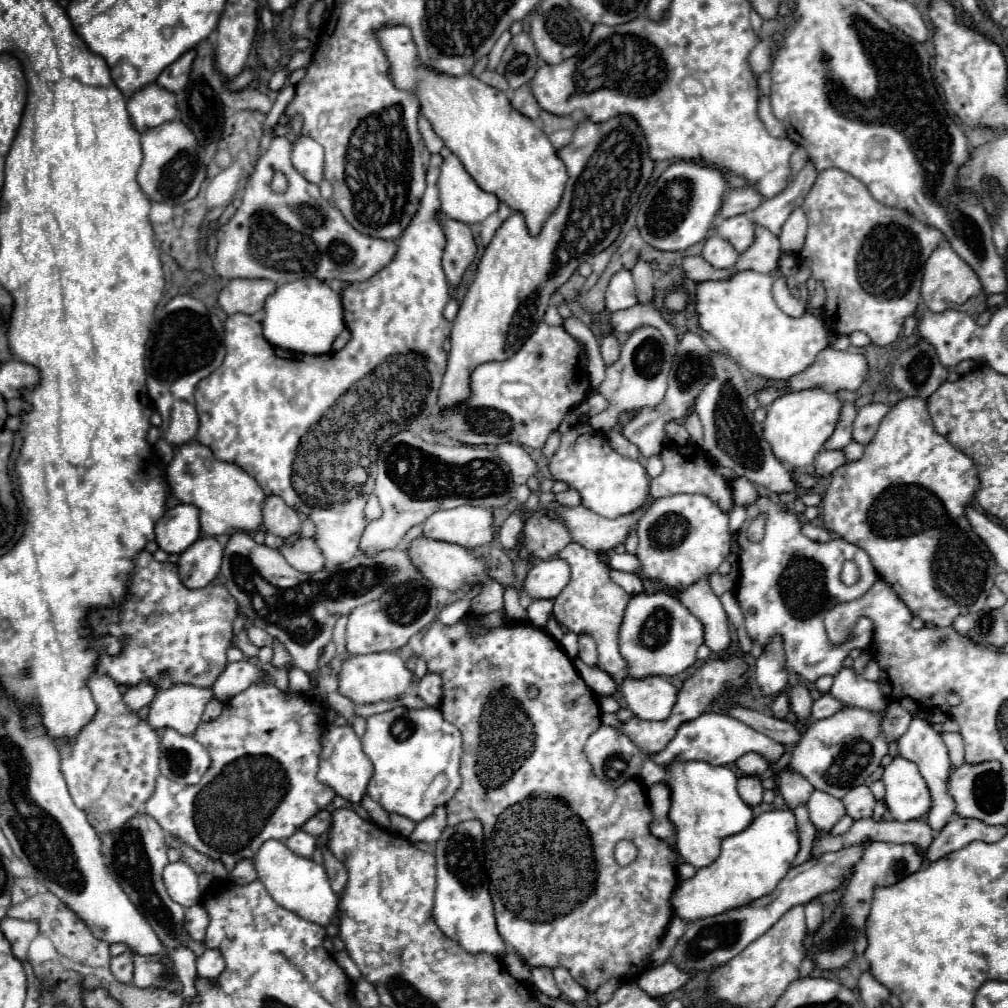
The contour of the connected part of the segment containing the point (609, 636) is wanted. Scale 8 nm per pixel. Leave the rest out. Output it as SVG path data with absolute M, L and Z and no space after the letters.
M568 543L566 549L562 549L562 553L558 553L556 557L562 557L570 563L572 577L564 591L556 597L552 615L568 631L590 633L598 645L598 665L602 665L602 669L620 679L626 673L626 661L622 661L622 655L618 653L618 629L630 595L620 585L610 581L608 565L600 563L594 551L588 551L578 543Z

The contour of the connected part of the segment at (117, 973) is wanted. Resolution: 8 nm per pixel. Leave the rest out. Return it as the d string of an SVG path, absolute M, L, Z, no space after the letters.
M126 951L126 953L122 953L122 955L118 955L118 957L114 957L114 959L110 961L110 971L112 971L112 975L114 975L118 981L122 981L122 983L130 983L130 981L132 981L134 963L130 961L130 957L134 957L134 953Z

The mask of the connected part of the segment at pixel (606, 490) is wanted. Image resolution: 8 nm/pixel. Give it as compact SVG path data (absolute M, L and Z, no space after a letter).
M578 423L562 433L560 447L550 459L548 469L554 481L568 483L568 487L580 493L582 505L602 517L614 519L628 515L648 501L650 477L646 477L646 469L640 461L618 455L606 441L602 441L602 433L592 433L590 423Z

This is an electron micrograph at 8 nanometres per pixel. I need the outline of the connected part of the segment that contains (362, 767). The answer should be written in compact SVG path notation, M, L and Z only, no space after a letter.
M344 723L344 725L328 725L322 733L322 751L320 751L320 767L318 767L318 781L324 785L330 785L340 797L348 799L350 803L360 803L362 797L366 795L366 785L372 777L372 763L364 755L360 747L360 739L354 733L354 729Z

